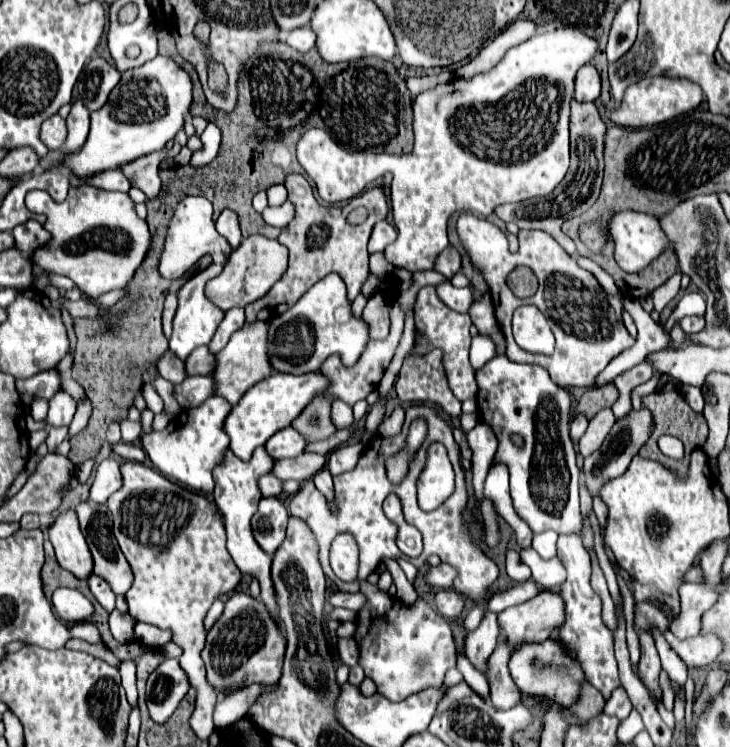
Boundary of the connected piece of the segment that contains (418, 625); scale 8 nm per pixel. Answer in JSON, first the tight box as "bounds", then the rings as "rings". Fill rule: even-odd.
{"bounds":[354,582,456,702],"rings":[[[362,582],[360,590],[366,594],[368,604],[358,612],[354,640],[362,652],[360,666],[374,680],[378,692],[392,702],[400,702],[424,688],[442,686],[446,670],[456,666],[450,624],[420,598],[414,608],[406,608],[396,598],[380,592],[376,584]]]}

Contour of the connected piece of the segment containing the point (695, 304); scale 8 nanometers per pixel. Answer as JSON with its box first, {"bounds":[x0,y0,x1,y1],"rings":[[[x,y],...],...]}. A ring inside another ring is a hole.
{"bounds":[663,292,706,333],"rings":[[[694,292],[694,294],[686,294],[686,296],[678,302],[676,310],[672,312],[672,316],[670,316],[666,324],[663,325],[663,329],[666,333],[670,333],[672,324],[674,324],[676,320],[680,320],[680,318],[684,318],[684,316],[704,314],[704,310],[706,310],[706,300],[704,300],[702,294],[696,294],[696,292]]]}

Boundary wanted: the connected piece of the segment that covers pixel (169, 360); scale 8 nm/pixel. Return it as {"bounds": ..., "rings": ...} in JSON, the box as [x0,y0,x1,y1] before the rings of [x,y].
{"bounds":[158,350,188,384],"rings":[[[168,350],[168,354],[158,362],[158,370],[160,370],[160,376],[170,380],[172,384],[182,384],[182,380],[188,378],[186,374],[186,368],[184,368],[184,362],[176,360],[176,356]]]}

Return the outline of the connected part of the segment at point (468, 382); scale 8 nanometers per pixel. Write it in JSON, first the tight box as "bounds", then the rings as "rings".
{"bounds":[416,286,478,400],"rings":[[[424,286],[418,290],[416,296],[416,330],[420,334],[418,344],[416,344],[416,352],[424,354],[432,348],[442,348],[444,350],[444,370],[446,376],[450,380],[450,388],[454,388],[454,396],[458,396],[458,400],[468,400],[468,398],[476,398],[478,396],[478,382],[476,382],[476,370],[470,364],[470,316],[468,314],[458,314],[454,310],[450,310],[436,294],[436,286]]]}

